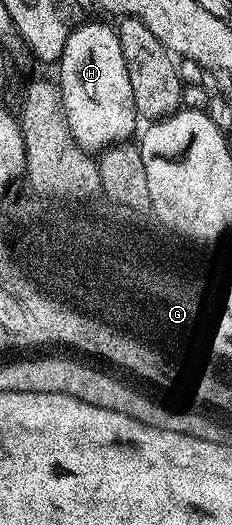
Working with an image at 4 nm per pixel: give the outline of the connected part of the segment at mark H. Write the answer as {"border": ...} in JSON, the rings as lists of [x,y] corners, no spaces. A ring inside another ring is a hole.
{"border":[[[92,22],[83,24],[68,36],[57,59],[56,81],[65,95],[66,113],[77,143],[86,151],[99,152],[105,146],[114,146],[134,134],[134,101],[128,84],[128,72],[122,49],[113,25]]]}

